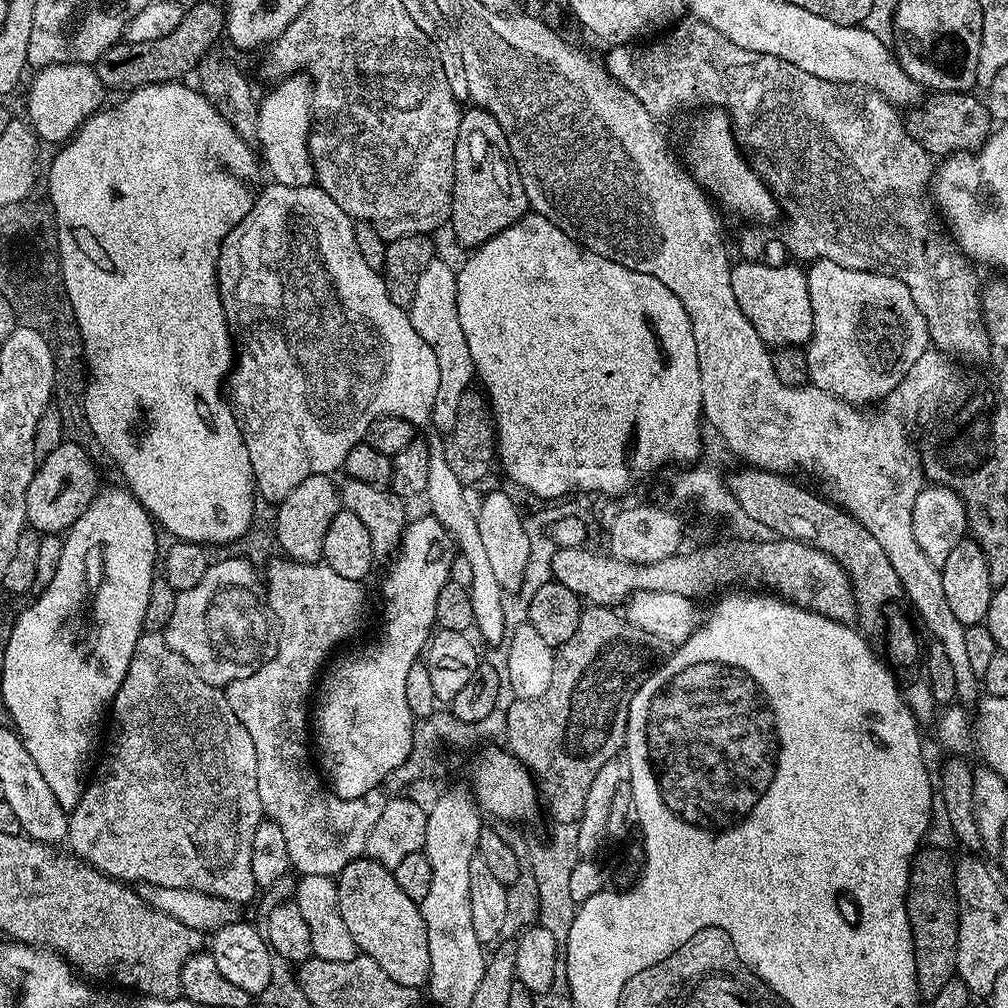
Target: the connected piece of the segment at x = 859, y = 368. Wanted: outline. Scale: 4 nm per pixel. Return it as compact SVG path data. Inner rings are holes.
M829 260L815 261L807 269L806 275L810 306L814 310L814 330L806 345L809 381L815 388L826 390L847 404L879 405L906 377L910 366L930 348L928 327L926 318L922 318L922 310L914 306L910 290L906 290L906 286L893 276L850 270Z

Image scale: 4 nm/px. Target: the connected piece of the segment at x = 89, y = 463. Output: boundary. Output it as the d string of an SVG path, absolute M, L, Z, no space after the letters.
M64 439L55 450L50 450L46 458L39 461L34 475L30 478L30 486L26 490L26 521L35 531L41 534L64 534L71 528L74 522L90 506L90 502L96 496L102 481L96 473L96 464L88 457L89 449L83 444L75 444Z

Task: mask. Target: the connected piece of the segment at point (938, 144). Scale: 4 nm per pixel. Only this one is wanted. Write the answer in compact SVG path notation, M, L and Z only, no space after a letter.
M945 92L930 96L930 100L915 109L905 119L905 128L911 136L924 145L924 149L936 158L947 158L958 152L976 151L991 135L994 121L987 103L973 93Z

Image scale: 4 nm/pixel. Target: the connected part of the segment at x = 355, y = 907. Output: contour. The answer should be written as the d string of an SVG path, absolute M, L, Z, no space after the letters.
M367 858L355 860L341 870L336 889L342 922L346 922L346 930L350 930L350 938L354 938L357 949L374 958L374 962L394 978L394 982L423 989L430 974L426 922L419 903L411 900L403 890L398 890L392 869Z

